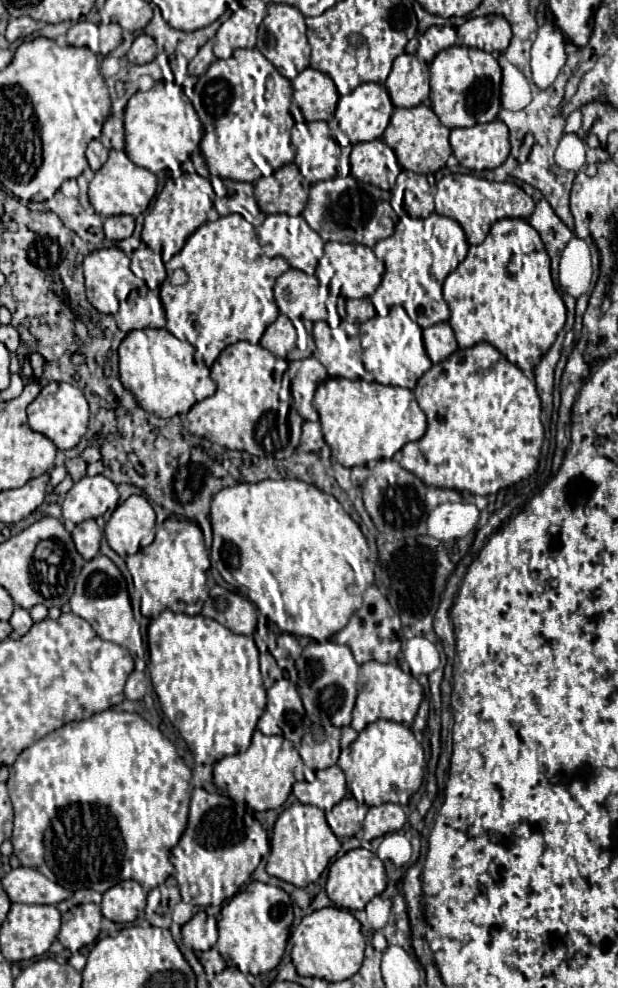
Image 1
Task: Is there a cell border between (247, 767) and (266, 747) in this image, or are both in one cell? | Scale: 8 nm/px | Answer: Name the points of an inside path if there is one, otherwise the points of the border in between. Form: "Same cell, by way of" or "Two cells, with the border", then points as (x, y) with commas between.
Same cell, by way of (263, 768), (269, 755)

